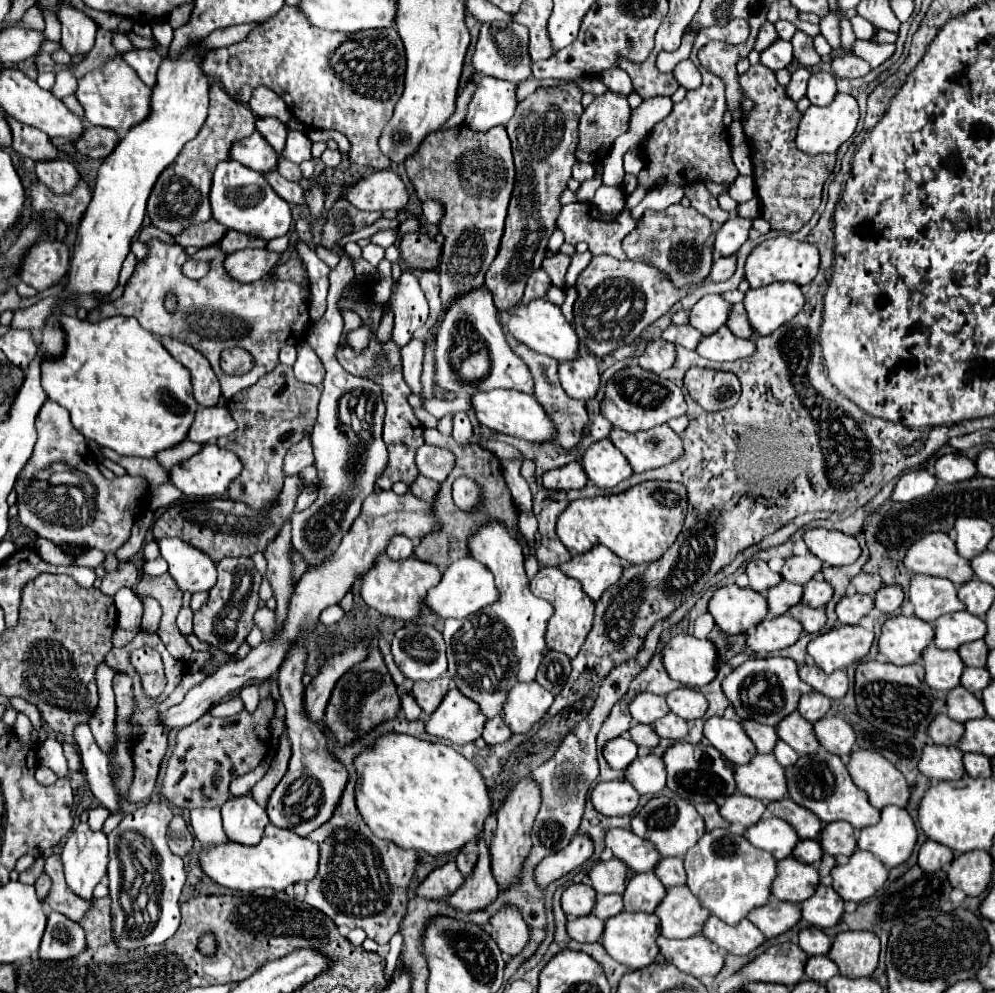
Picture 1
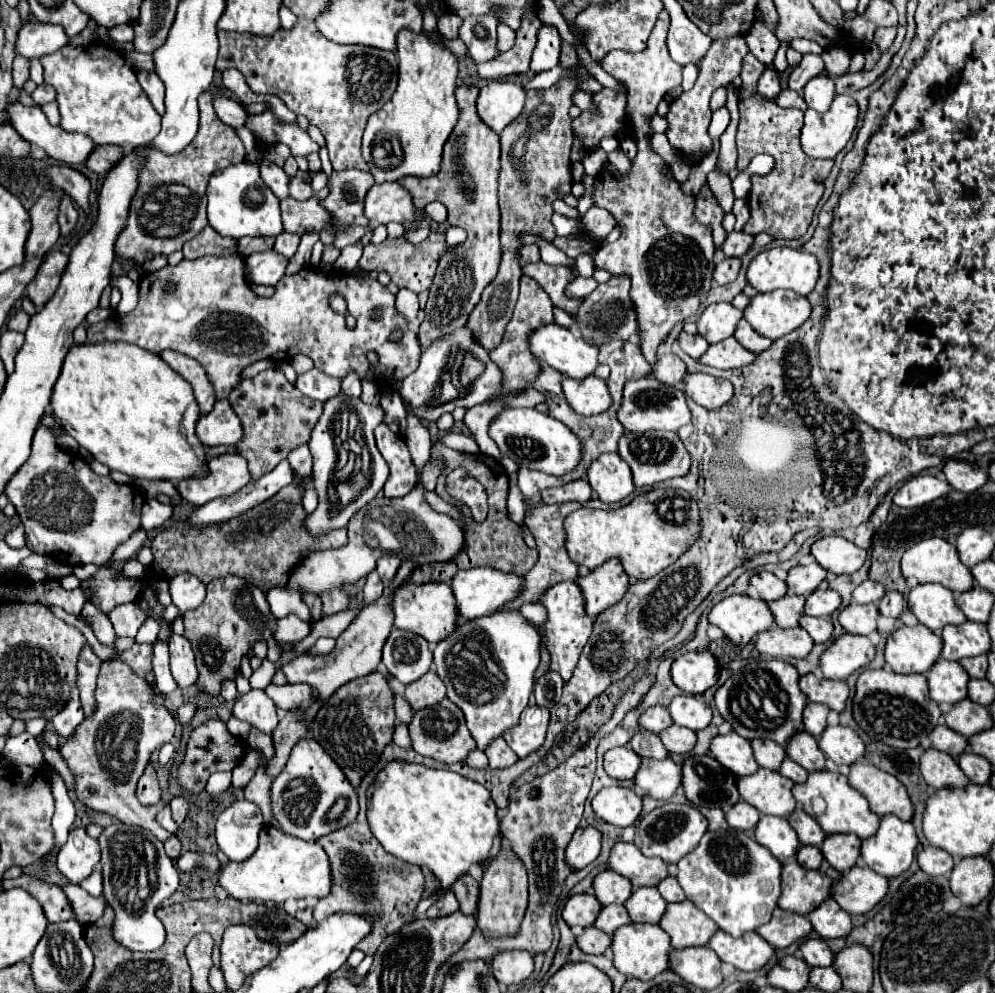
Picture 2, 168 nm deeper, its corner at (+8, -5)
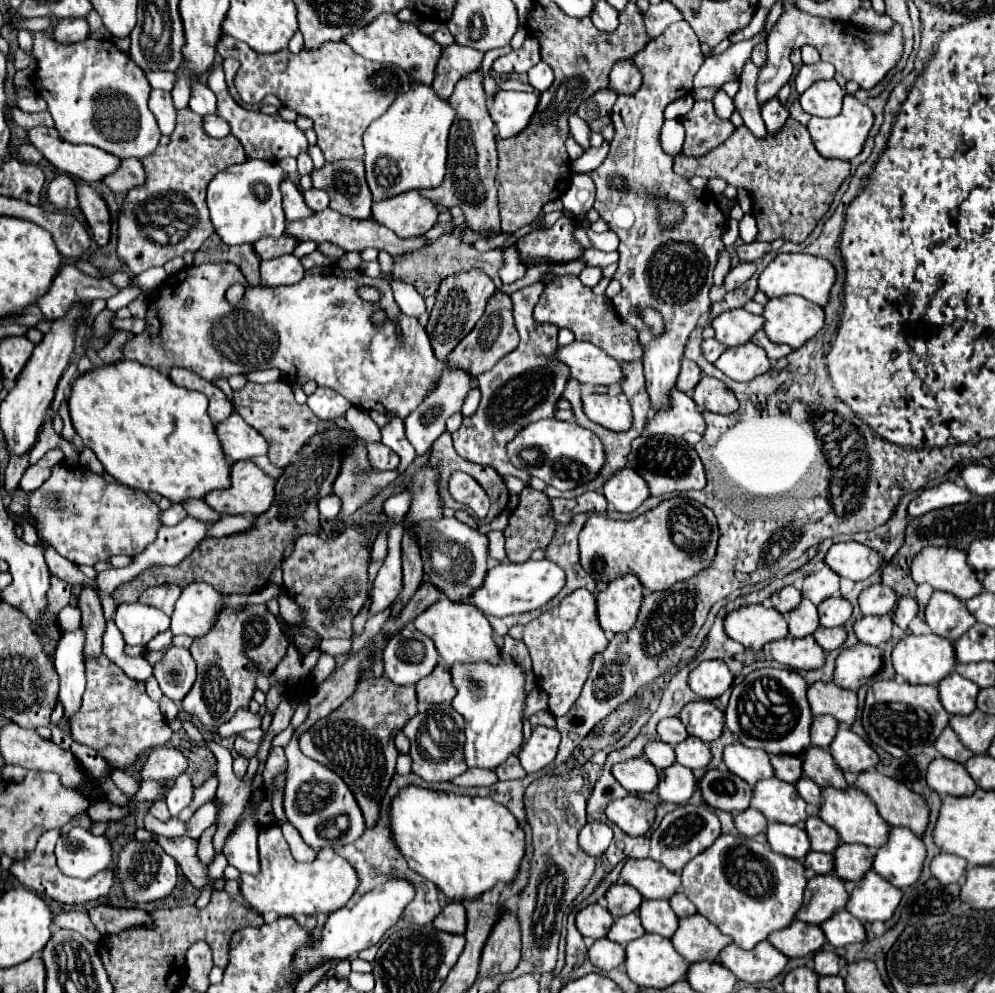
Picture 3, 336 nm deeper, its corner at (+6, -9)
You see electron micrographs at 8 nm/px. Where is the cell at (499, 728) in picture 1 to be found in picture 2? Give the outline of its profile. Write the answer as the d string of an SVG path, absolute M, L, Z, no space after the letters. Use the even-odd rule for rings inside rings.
M495 738L487 748L485 754L489 758L489 766L491 768L507 768L511 766L517 758L517 754L513 754L513 750L507 746L507 742L503 738Z

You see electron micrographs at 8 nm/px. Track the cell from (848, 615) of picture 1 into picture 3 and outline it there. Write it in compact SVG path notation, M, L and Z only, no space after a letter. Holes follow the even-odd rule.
M865 616L863 620L855 622L855 634L859 642L869 646L879 646L883 642L891 640L893 620L891 616Z

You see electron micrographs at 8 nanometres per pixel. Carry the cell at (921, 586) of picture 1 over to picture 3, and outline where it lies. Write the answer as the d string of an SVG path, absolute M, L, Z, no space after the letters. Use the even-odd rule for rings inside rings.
M935 592L925 608L925 622L931 632L951 642L961 638L977 620L967 606L949 592Z

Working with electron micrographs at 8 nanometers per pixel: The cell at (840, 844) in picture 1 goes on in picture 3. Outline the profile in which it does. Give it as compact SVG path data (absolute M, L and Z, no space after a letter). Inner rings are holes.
M841 844L835 852L835 872L841 880L857 882L873 866L873 852L861 844Z

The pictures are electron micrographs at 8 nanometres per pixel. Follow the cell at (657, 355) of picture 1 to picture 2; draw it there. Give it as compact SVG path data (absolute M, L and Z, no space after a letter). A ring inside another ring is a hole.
M663 352L663 354L657 354L657 360L655 364L651 366L651 374L663 382L663 384L677 384L683 380L685 376L685 364L679 356L671 354L671 352Z

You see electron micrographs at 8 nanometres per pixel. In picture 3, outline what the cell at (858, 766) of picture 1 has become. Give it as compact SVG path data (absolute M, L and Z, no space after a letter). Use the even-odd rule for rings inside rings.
M877 770L861 772L859 778L857 778L857 782L855 782L855 786L857 786L859 790L863 790L863 792L875 802L875 806L877 806L881 818L883 818L889 826L905 826L905 828L909 828L915 836L923 838L925 828L927 828L927 822L929 822L929 806L927 806L927 802L925 802L923 796L915 794L913 790L909 790L903 782L897 782L897 780L889 778L889 776L879 774Z

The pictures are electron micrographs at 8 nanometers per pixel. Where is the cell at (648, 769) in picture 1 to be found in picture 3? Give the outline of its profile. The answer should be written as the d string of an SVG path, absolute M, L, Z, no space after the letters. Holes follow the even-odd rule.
M673 764L661 772L661 782L657 786L657 794L663 802L669 804L685 804L697 788L697 780L693 772L681 764Z

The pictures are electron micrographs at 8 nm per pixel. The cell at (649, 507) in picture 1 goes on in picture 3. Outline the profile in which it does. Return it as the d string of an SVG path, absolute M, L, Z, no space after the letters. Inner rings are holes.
M675 496L629 522L593 514L579 534L581 566L595 582L607 584L631 574L651 592L667 590L675 582L689 580L709 568L717 552L717 540L719 528L713 510L697 500Z

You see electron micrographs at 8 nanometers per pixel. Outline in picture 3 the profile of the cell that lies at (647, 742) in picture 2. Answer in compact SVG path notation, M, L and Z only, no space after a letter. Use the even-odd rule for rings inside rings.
M659 740L649 742L649 746L645 746L645 754L643 754L655 768L663 770L669 768L673 762L677 762L675 758L675 750L669 744L663 744Z

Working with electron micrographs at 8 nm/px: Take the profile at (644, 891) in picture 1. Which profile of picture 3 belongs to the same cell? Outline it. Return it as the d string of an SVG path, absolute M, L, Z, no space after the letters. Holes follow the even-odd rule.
M643 900L639 908L639 916L641 916L645 932L661 934L665 938L671 938L679 926L679 918L673 914L669 902Z

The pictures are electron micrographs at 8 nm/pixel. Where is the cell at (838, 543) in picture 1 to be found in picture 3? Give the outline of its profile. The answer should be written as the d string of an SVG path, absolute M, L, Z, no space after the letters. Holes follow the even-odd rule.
M839 542L833 544L825 556L825 562L841 576L853 582L869 578L877 572L885 560L873 548L859 542Z

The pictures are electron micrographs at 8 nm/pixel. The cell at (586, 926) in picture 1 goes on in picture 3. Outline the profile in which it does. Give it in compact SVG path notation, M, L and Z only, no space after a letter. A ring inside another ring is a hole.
M601 938L595 940L595 944L589 948L589 960L599 970L609 972L625 962L625 948L617 942L611 942L609 938Z

